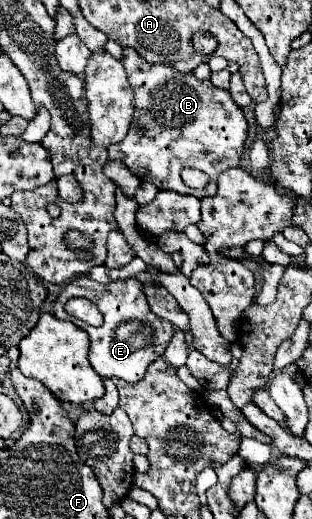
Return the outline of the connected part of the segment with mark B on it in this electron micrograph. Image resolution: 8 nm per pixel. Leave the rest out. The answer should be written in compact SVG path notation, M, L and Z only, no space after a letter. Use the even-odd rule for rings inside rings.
M123 49L123 67L129 75L129 83L135 91L135 115L131 121L131 129L127 131L125 139L109 145L109 159L119 159L127 165L127 169L137 175L141 181L153 183L157 189L171 189L183 195L195 195L195 197L207 197L207 195L215 195L217 191L217 177L231 169L231 167L239 167L241 163L241 155L245 149L245 141L249 135L249 125L247 119L241 111L241 107L235 105L233 97L229 91L215 87L209 79L199 81L193 73L179 73L175 69L171 69L169 65L151 65L147 63L135 49ZM145 127L147 133L141 135L139 129ZM191 167L191 169L199 169L203 173L209 175L209 183L205 189L191 189L183 183L181 179L181 169Z

